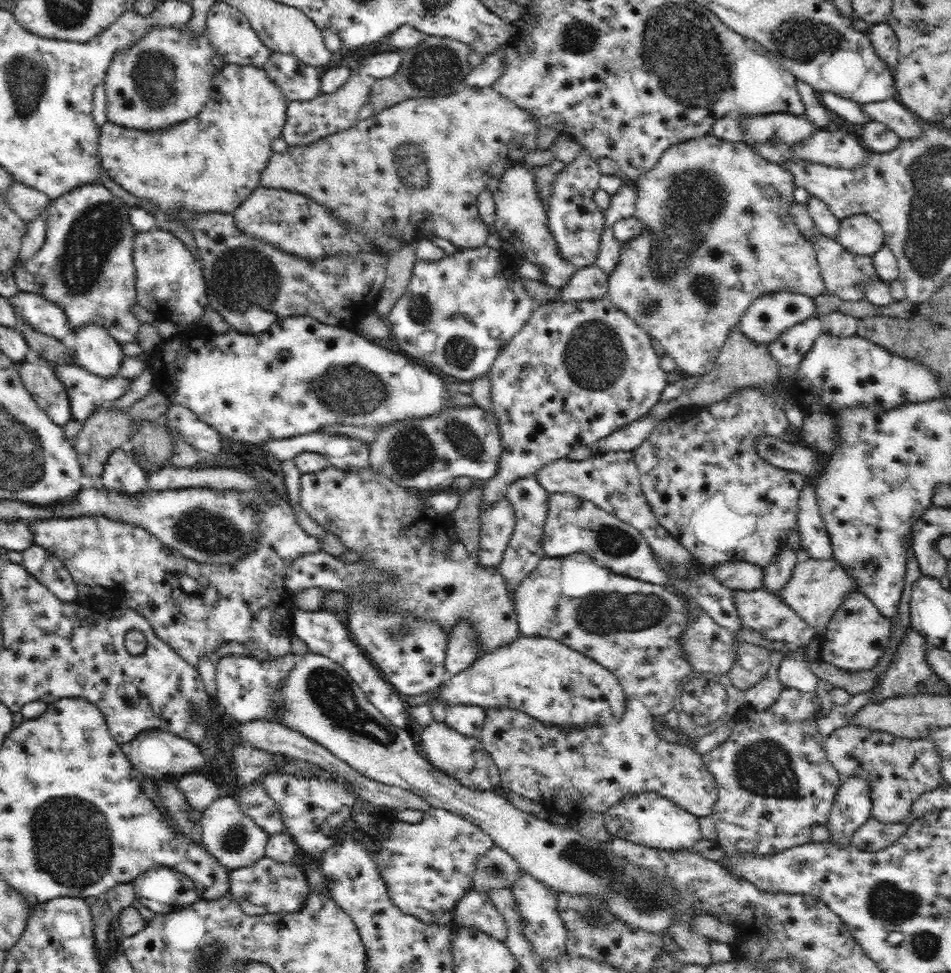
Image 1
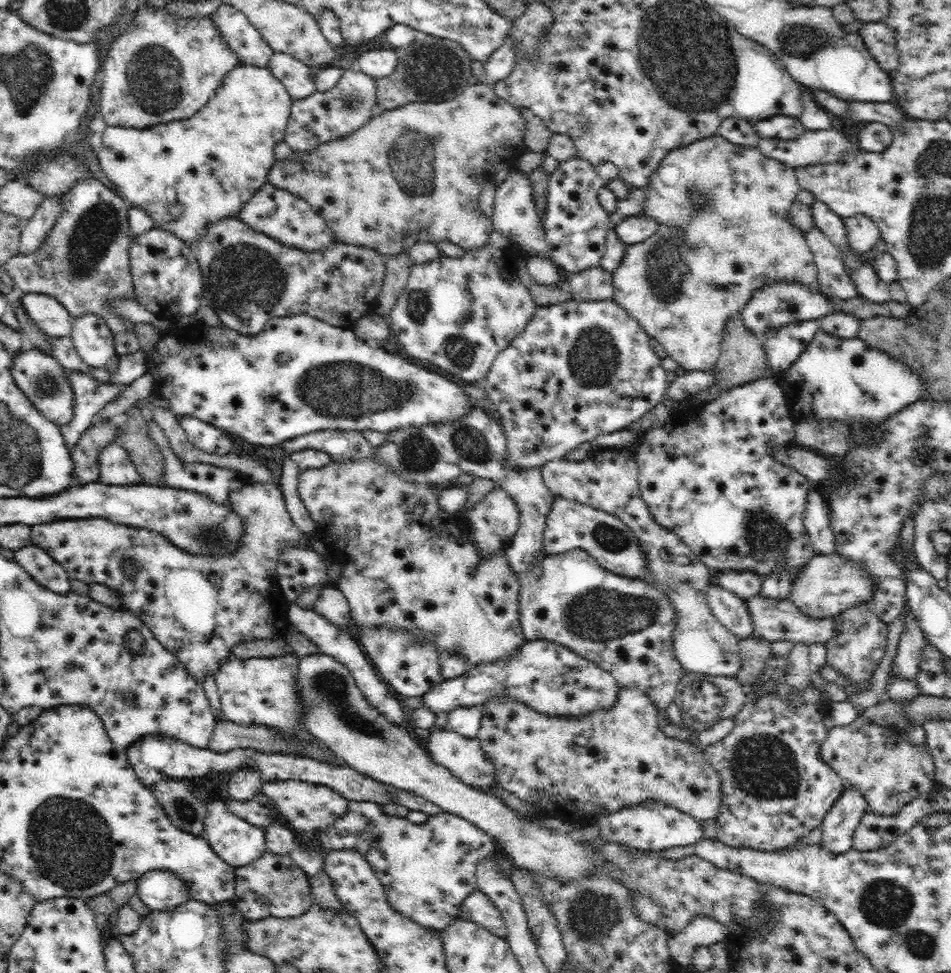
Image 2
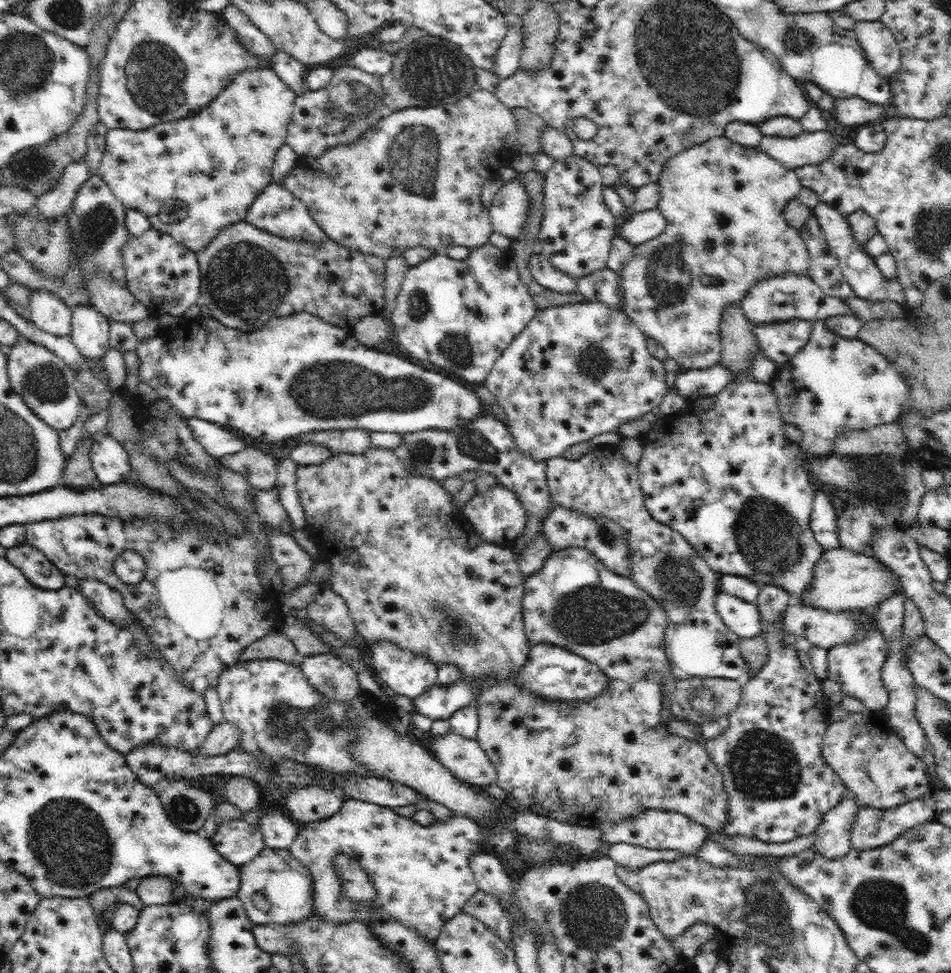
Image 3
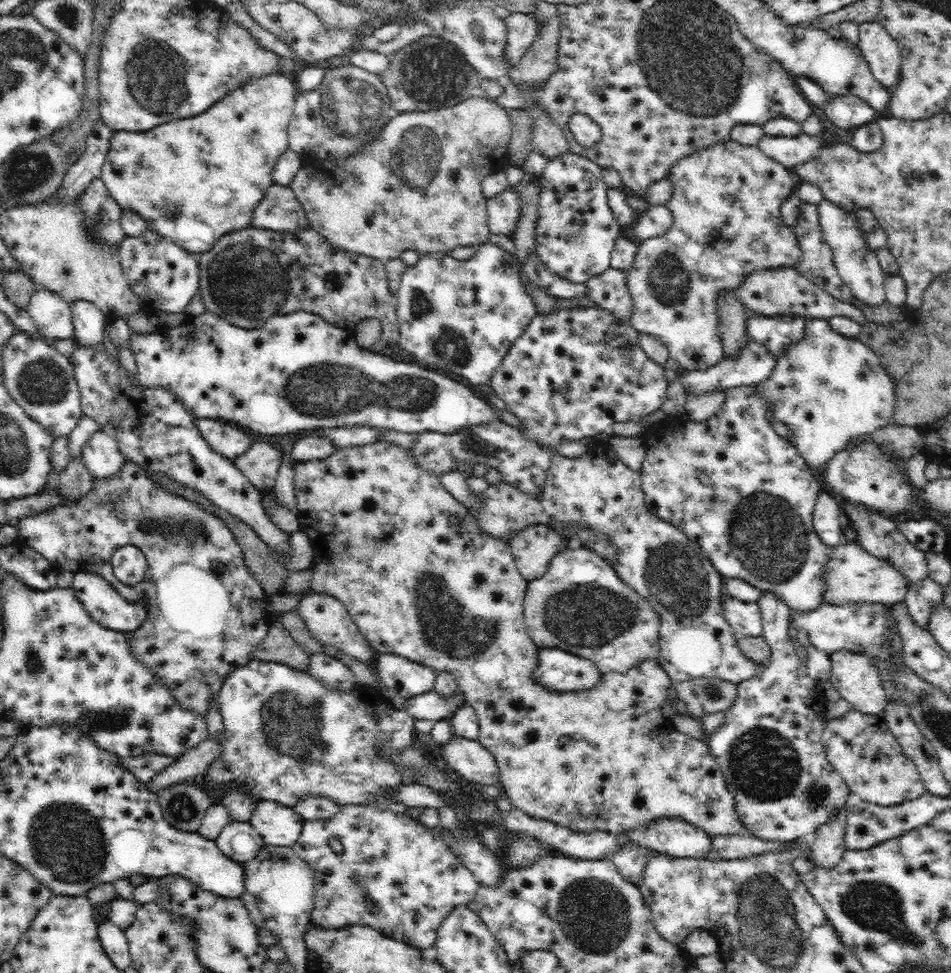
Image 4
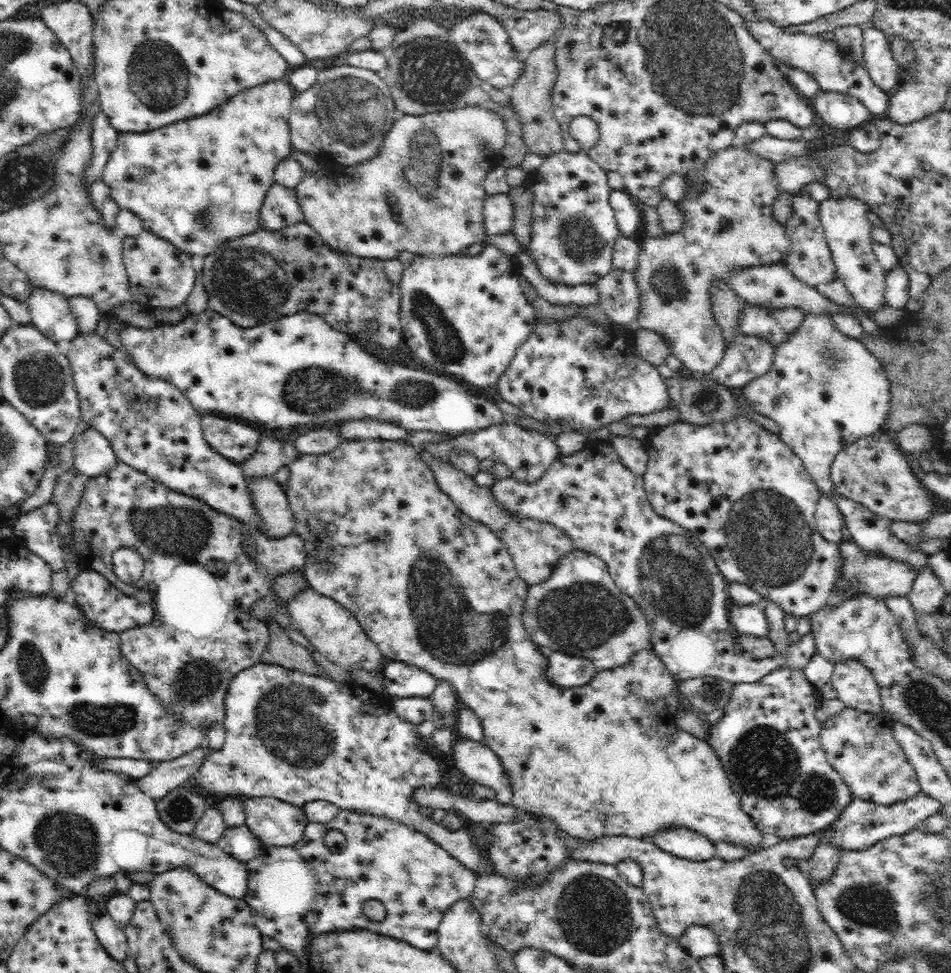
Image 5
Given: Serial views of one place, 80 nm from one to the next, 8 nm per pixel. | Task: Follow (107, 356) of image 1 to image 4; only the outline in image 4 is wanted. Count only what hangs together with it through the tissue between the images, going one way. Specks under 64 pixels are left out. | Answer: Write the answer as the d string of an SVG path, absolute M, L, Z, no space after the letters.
M86 300L74 301L71 316L74 325L74 340L79 346L98 346L104 339L106 316Z

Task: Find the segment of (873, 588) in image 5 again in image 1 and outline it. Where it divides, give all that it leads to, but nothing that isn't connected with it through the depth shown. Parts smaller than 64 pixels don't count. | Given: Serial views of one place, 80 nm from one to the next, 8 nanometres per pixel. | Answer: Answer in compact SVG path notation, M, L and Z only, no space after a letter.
M801 558L797 561L792 576L782 592L778 592L778 597L788 603L792 610L796 611L798 617L804 619L804 622L814 627L818 634L825 632L830 623L834 612L838 606L848 598L850 592L861 590L860 585L852 574L846 571L834 558L830 560L815 560L814 558Z

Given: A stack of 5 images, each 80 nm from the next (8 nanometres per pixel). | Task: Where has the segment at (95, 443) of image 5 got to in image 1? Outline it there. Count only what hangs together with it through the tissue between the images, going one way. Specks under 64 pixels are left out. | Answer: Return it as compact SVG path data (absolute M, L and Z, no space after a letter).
M122 448L111 452L101 477L108 491L137 495L147 490L147 473Z

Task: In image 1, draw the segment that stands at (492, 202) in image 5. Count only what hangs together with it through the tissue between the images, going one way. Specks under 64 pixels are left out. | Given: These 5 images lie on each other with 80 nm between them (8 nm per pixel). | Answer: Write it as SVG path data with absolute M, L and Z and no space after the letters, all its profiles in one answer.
M520 162L501 175L499 186L493 192L496 220L494 230L512 246L517 254L542 268L544 284L560 289L568 284L577 268L564 260L558 252L556 241L550 232L547 204L538 194L534 168Z

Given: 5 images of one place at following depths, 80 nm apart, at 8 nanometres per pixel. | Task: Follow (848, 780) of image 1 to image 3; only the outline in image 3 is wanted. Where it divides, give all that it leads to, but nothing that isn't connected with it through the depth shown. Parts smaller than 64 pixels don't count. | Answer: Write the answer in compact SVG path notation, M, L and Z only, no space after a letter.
M846 788L842 801L827 811L823 822L815 833L815 850L828 860L836 860L848 854L852 849L852 826L856 822L858 805L850 798Z

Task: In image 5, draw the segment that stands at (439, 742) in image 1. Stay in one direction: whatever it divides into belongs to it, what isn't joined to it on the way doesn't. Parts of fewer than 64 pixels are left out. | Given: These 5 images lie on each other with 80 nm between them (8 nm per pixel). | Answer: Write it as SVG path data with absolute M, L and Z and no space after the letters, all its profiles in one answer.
M456 737L451 755L464 776L492 789L497 802L512 804L513 791L509 777L505 774L500 758L488 745Z

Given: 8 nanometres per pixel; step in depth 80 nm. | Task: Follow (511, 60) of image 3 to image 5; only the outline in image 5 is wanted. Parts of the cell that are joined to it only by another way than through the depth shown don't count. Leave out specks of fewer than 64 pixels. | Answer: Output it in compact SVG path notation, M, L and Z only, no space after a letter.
M554 9L512 10L512 14L500 20L516 55L524 60L542 42L555 38L560 28L560 13Z

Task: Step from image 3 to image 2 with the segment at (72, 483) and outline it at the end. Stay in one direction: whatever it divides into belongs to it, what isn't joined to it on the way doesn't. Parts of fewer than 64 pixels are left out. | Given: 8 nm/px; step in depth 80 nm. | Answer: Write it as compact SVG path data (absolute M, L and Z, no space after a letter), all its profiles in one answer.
M99 416L93 420L90 428L80 436L80 440L71 450L75 476L83 484L99 480L99 454L109 442L118 441L119 427Z

